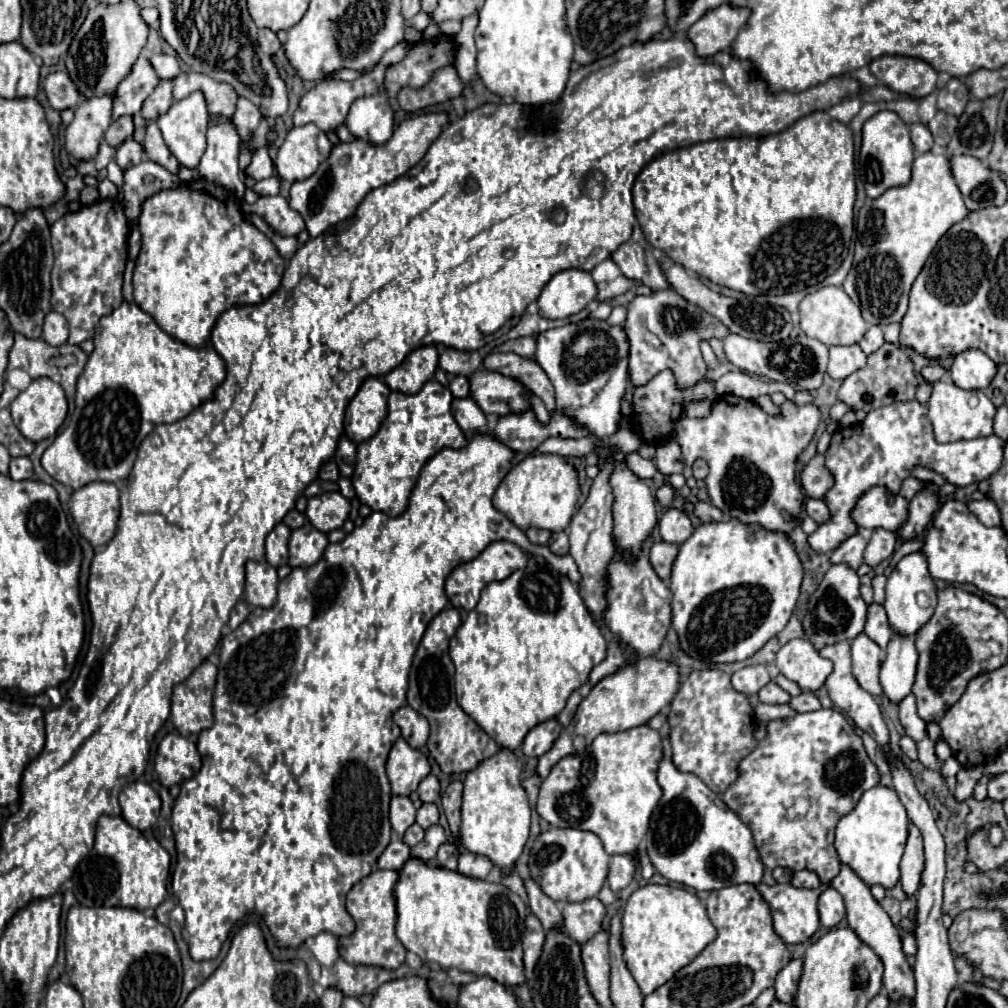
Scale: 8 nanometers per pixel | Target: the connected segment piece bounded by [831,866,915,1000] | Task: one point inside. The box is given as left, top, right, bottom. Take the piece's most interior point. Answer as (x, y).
(866, 918)

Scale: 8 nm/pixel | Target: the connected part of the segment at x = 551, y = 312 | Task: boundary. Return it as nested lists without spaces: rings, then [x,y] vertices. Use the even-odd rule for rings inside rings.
[[[563,270],[555,274],[541,296],[537,298],[541,316],[555,320],[567,318],[579,310],[583,310],[597,296],[597,286],[589,272],[583,270]]]

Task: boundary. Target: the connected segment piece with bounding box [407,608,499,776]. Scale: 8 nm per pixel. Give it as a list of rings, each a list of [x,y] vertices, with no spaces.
[[[445,608],[435,616],[435,620],[431,620],[415,652],[413,666],[409,672],[409,692],[407,692],[407,704],[429,720],[431,726],[431,736],[427,740],[429,754],[435,758],[439,768],[449,776],[463,776],[475,770],[483,760],[499,752],[497,742],[489,738],[481,730],[481,726],[459,708],[455,700],[455,680],[453,680],[455,668],[449,658],[449,638],[457,632],[459,624],[461,624],[461,616],[457,608]]]

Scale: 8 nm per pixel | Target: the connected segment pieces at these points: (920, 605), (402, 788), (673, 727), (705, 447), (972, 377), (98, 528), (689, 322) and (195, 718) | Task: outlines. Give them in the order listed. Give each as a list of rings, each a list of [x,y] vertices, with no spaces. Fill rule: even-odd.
[[[909,554],[905,556],[893,570],[893,574],[887,580],[885,588],[885,612],[889,618],[889,626],[895,634],[901,636],[915,636],[933,616],[935,606],[937,606],[937,588],[935,582],[931,580],[931,574],[927,572],[927,560],[923,560],[923,554]],[[925,594],[925,596],[921,596]]]
[[[399,738],[387,758],[387,776],[393,794],[409,796],[417,790],[419,782],[429,776],[429,760],[421,750],[411,748],[403,738]]]
[[[721,670],[691,672],[669,706],[667,722],[669,722],[669,742],[671,742],[671,752],[673,752],[673,764],[681,772],[691,772],[691,774],[699,776],[717,794],[723,794],[727,790],[727,786],[735,780],[739,762],[757,744],[757,740],[753,738],[753,716],[751,716],[749,700],[747,700],[747,696],[743,696],[741,692],[735,692],[731,688],[729,676]]]
[[[725,394],[713,404],[711,416],[703,420],[681,418],[671,438],[681,446],[683,454],[707,460],[707,492],[711,504],[719,508],[725,518],[759,524],[769,532],[789,534],[799,524],[805,498],[795,478],[795,462],[813,438],[821,414],[813,404],[799,408],[791,400],[781,406],[781,412],[781,418],[773,418],[765,414],[757,402]]]
[[[979,350],[961,352],[959,356],[955,356],[955,362],[951,366],[951,380],[965,390],[989,388],[995,374],[997,366],[993,364],[993,360]]]
[[[91,482],[71,496],[71,516],[95,548],[105,546],[117,532],[119,490],[113,482]]]
[[[673,288],[651,292],[649,296],[635,296],[627,306],[625,332],[629,338],[629,380],[633,386],[645,386],[663,370],[671,370],[677,380],[677,388],[691,388],[707,378],[707,366],[701,356],[699,344],[703,340],[723,340],[729,330],[715,316],[703,308],[687,302]]]
[[[205,660],[183,684],[173,688],[171,720],[183,736],[211,728],[215,678],[217,666]]]

